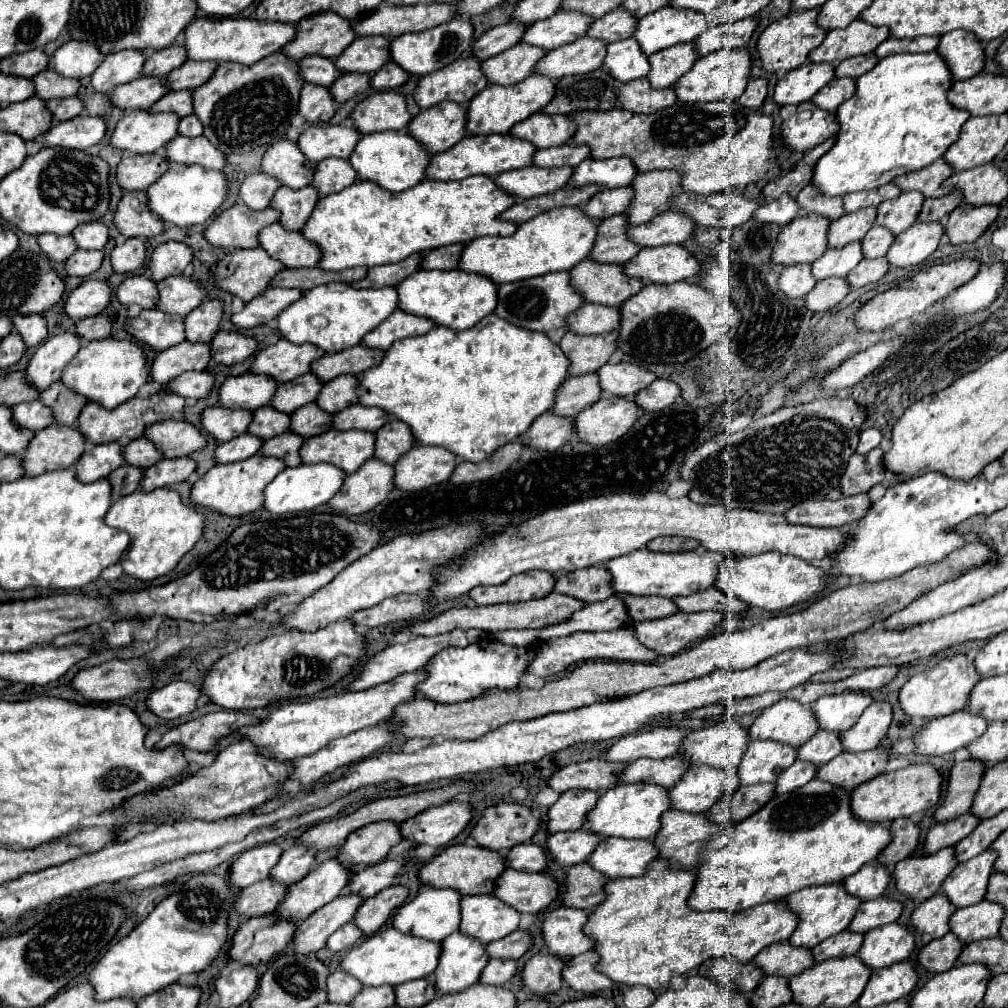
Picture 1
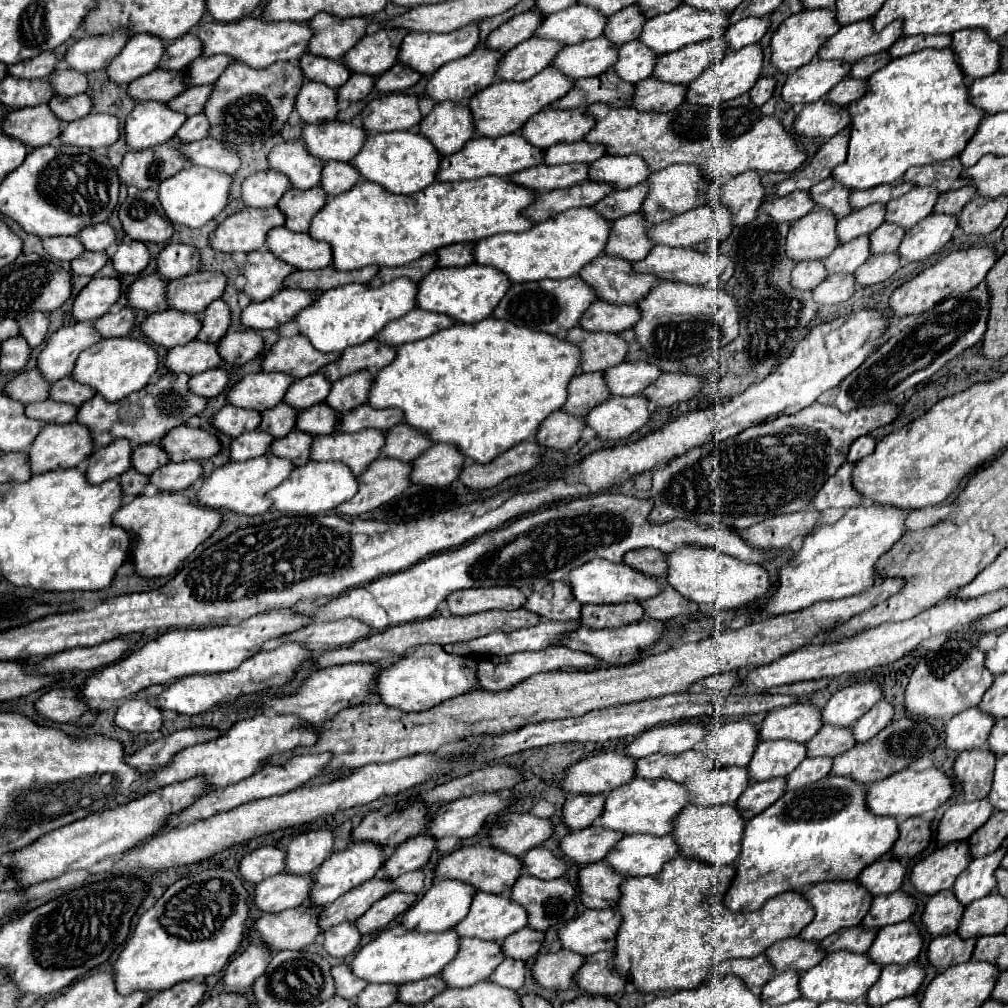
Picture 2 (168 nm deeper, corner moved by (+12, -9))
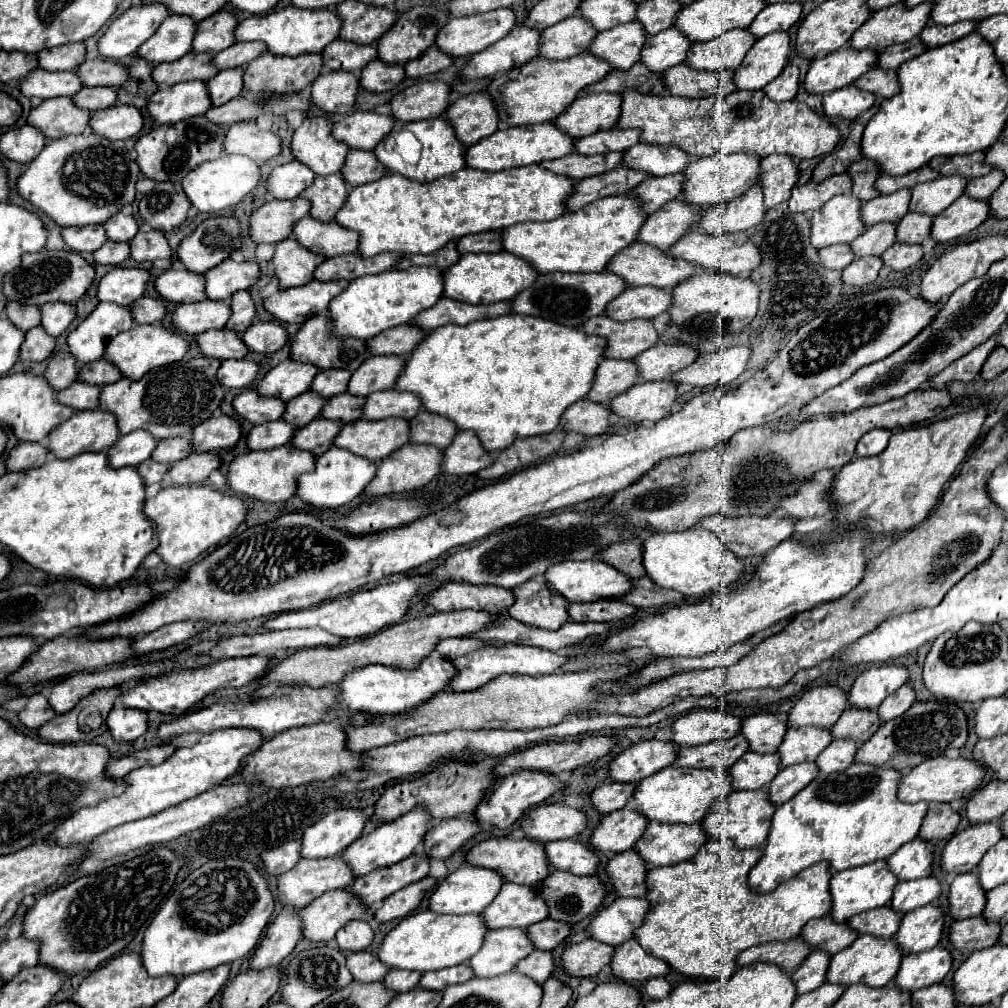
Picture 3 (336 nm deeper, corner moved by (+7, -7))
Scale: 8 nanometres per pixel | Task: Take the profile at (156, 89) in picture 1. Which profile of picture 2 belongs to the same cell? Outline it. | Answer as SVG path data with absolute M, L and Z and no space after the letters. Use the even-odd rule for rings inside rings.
M154 70L142 78L136 78L128 84L128 94L142 102L142 100L156 100L156 102L170 102L176 94L188 88L184 72L170 72L170 70Z

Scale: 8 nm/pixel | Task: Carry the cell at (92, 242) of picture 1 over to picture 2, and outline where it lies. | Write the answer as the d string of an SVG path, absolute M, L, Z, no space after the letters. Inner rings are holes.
M104 222L98 226L88 226L86 230L82 230L78 234L78 238L82 240L86 250L104 252L108 246L112 246L116 242L116 230L108 222Z

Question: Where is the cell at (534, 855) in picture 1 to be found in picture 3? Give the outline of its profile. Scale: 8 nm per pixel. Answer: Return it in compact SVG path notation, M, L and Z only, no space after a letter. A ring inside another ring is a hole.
M577 840L547 842L545 852L549 858L549 866L553 870L571 872L575 876L595 874L599 864L599 858L595 856L595 852Z

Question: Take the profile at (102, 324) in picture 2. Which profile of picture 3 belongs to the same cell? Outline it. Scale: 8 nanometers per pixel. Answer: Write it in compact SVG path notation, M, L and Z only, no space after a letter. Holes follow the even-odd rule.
M139 298L129 310L135 324L153 324L165 316L165 304L161 298Z

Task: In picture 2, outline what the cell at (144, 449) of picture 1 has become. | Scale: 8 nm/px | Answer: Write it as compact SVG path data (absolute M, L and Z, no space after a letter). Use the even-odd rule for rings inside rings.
M160 444L138 446L132 454L132 466L142 474L152 474L154 470L158 470L160 466L164 466L168 462L170 462L170 456L166 454L166 450Z

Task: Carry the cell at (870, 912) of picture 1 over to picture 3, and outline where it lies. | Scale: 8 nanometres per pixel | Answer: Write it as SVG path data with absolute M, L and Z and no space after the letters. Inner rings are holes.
M931 876L921 880L911 880L911 882L899 882L891 898L891 908L895 912L907 914L911 910L931 904L935 898L939 898L939 894L941 894L941 886Z

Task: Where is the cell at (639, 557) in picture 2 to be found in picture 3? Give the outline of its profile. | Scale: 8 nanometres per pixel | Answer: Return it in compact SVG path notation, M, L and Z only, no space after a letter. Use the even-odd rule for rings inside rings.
M631 540L623 544L613 544L603 552L603 562L613 564L617 570L625 572L631 578L641 578L645 576L645 566L643 566L643 544Z

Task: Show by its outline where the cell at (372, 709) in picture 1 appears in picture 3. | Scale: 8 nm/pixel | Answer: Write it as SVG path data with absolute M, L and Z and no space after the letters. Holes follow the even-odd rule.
M225 728L211 734L205 734L191 748L177 748L173 756L157 766L143 766L133 770L125 780L129 782L127 790L121 796L113 796L101 800L93 808L81 808L71 818L67 818L59 828L51 834L51 838L59 840L59 844L69 844L71 840L93 840L101 832L107 832L115 826L141 820L153 816L165 808L181 804L189 798L195 798L219 784L223 784L229 776L237 774L245 756L257 752L263 744L263 734L255 728Z

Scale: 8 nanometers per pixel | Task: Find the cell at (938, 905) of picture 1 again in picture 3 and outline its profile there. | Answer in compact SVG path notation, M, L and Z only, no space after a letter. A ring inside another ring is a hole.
M977 874L957 876L949 888L949 914L955 920L981 916L985 908L985 890L981 888Z

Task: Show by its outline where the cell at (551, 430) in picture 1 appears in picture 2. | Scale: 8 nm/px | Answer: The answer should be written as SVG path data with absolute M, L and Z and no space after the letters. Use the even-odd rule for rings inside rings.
M560 410L560 412L550 414L542 422L536 434L536 440L546 448L566 450L580 440L582 430L584 430L584 418L578 418L578 416L572 416Z

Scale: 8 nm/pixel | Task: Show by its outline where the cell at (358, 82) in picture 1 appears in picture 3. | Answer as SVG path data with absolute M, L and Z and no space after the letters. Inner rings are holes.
M371 60L361 72L359 84L367 92L387 92L393 90L405 78L403 64L383 64L381 60Z

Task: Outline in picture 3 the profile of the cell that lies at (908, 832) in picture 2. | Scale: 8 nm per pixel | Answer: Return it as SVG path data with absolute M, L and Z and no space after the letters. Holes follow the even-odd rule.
M931 804L921 830L919 830L919 838L927 840L927 842L937 842L943 838L949 838L955 828L959 824L959 814L955 810L949 808L949 804Z

